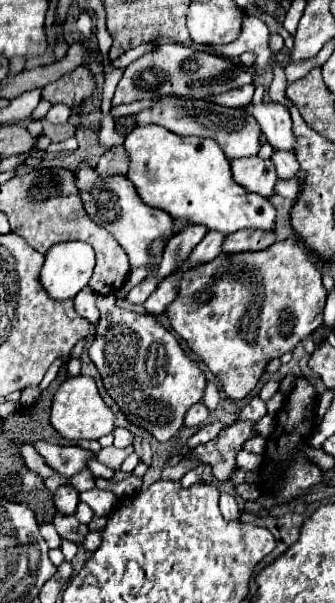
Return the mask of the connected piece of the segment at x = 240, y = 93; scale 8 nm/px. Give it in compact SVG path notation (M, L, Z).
M246 84L246 86L240 86L240 88L228 90L226 94L220 94L220 96L206 96L204 100L220 104L220 106L228 106L228 108L238 108L238 106L250 104L252 96L254 96L254 86Z

